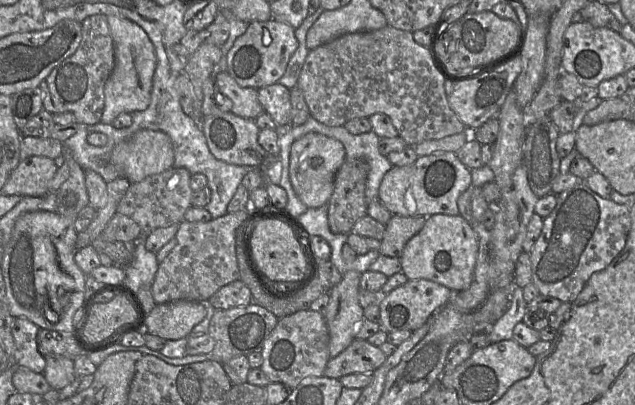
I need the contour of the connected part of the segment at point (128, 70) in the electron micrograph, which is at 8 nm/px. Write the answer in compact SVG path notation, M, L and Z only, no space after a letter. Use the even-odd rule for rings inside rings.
M107 16L114 45L115 66L104 86L104 109L101 123L112 124L122 113L141 112L151 103L153 76L157 65L155 47L147 33L131 20Z

